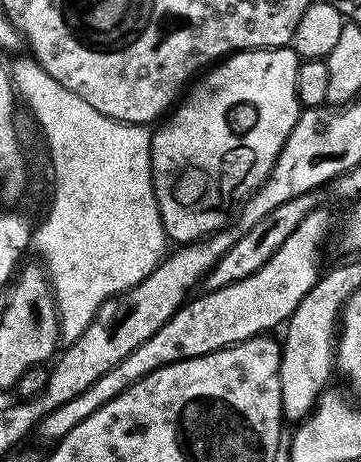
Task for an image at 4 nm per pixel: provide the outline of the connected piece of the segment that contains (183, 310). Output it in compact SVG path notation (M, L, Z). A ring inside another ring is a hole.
M319 208L300 220L300 228L280 244L276 256L264 264L252 276L244 280L236 280L236 284L228 284L228 288L210 290L183 302L171 318L144 344L132 348L120 364L108 368L104 376L97 378L80 396L72 396L60 408L48 412L39 420L36 427L36 438L42 442L56 444L65 434L72 432L80 420L88 420L92 412L96 412L108 400L116 400L120 392L132 388L144 376L156 372L161 366L176 364L180 360L188 360L196 356L211 354L229 346L240 344L249 338L265 335L273 326L281 327L296 312L296 304L304 300L304 296L317 284L320 277L318 270L318 253L322 250L322 241L330 234L330 214L325 208Z

